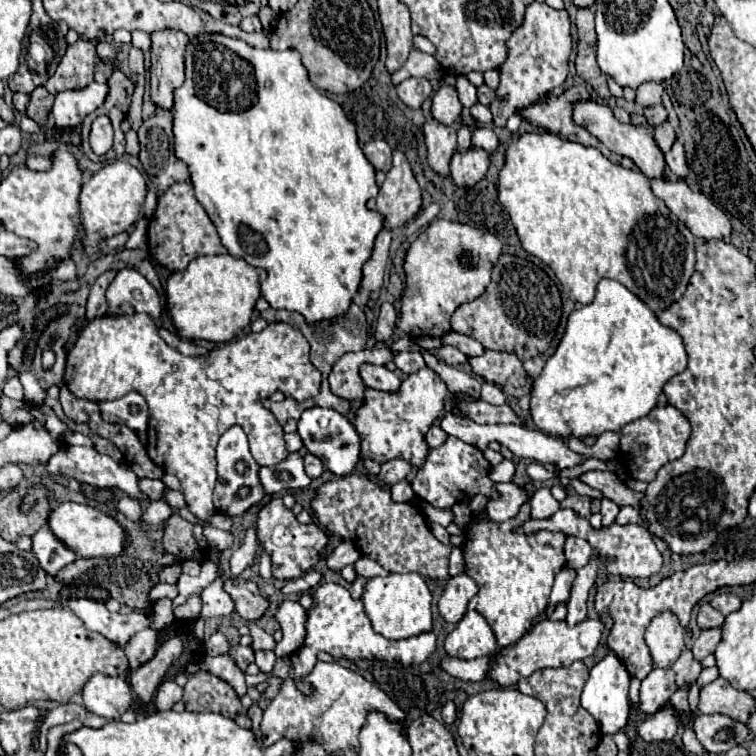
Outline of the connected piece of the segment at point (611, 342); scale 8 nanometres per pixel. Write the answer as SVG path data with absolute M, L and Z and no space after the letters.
M600 280L592 304L576 308L566 322L564 336L556 352L546 360L544 370L534 380L530 414L534 424L552 436L568 438L570 434L584 438L588 434L600 436L602 432L620 428L628 422L644 418L658 402L664 384L680 374L686 366L686 350L678 332L664 326L656 314L636 294L616 280Z

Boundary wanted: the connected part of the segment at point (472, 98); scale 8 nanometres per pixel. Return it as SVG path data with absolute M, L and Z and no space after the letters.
M462 74L456 76L456 90L464 108L470 108L472 104L476 104L476 86L466 76Z

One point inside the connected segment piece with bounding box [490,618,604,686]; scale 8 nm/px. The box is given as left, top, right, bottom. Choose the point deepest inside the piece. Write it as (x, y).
(549, 644)

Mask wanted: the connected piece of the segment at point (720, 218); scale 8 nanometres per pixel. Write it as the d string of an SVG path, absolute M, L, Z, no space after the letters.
M652 180L652 190L698 238L730 238L734 234L730 218L704 194L692 192L684 180Z

